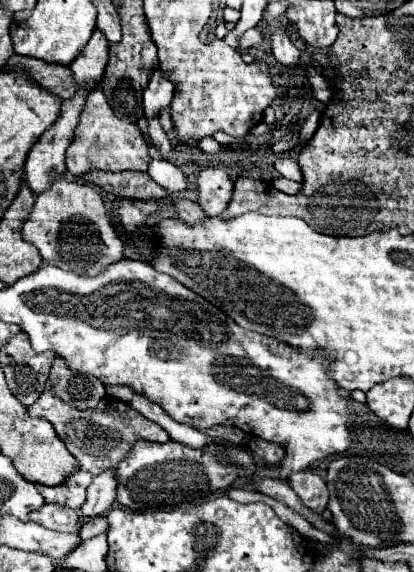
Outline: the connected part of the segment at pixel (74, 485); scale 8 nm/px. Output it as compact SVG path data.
M75 469L71 475L67 475L67 479L61 485L57 487L37 485L37 489L45 497L45 503L57 503L71 509L81 509L81 503L85 503L85 495L91 481L93 481L91 473Z

